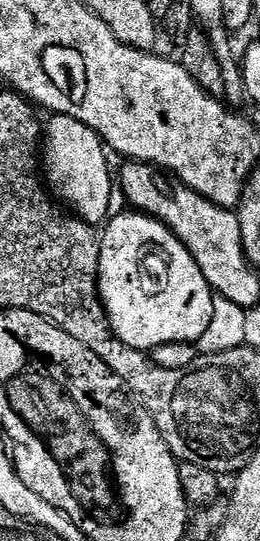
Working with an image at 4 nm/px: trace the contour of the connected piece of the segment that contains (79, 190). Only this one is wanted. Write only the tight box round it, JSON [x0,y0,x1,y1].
[41,115,111,225]

